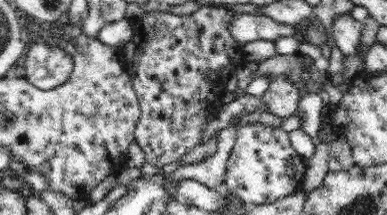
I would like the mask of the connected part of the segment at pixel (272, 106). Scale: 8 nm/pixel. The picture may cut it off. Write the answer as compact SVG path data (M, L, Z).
M283 74L274 77L268 90L261 96L260 109L279 118L289 118L297 112L301 85L291 83L288 76Z

